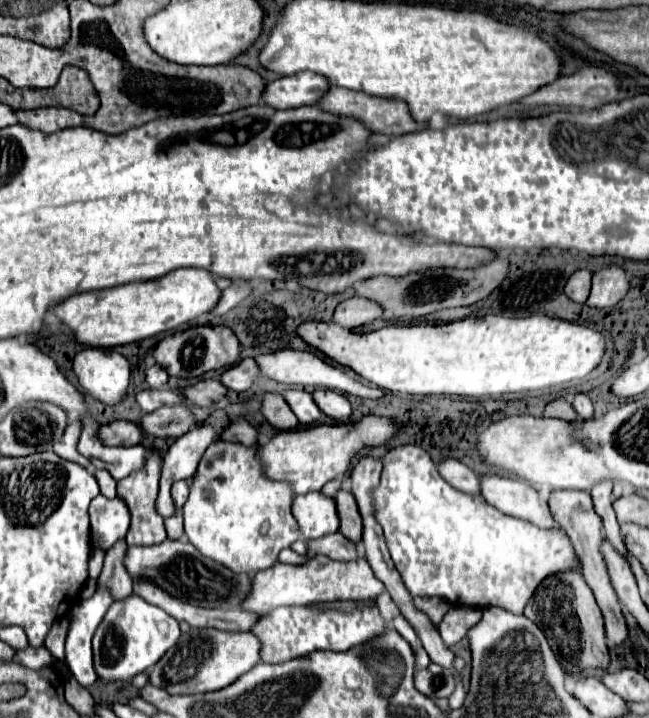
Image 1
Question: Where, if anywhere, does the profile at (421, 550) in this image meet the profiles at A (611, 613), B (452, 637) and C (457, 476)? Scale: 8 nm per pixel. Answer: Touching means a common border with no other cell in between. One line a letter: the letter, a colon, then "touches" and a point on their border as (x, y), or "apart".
A: touches (571, 543)
B: touches (467, 604)
C: touches (453, 486)

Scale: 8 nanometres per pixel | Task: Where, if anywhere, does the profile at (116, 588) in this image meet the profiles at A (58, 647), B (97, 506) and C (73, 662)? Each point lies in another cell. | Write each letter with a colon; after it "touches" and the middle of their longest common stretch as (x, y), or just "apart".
A: apart
B: touches (115, 544)
C: touches (107, 591)

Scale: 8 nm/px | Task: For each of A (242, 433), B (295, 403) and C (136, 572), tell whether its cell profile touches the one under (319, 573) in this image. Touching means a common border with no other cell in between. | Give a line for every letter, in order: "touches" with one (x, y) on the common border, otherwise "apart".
A: apart
B: apart
C: touches (248, 591)

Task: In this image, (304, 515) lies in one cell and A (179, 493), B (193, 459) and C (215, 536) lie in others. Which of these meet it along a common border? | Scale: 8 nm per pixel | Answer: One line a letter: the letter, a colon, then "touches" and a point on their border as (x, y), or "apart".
A: apart
B: apart
C: touches (295, 518)

